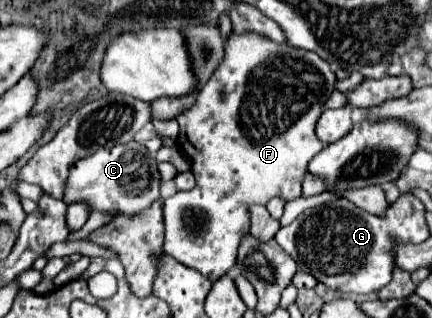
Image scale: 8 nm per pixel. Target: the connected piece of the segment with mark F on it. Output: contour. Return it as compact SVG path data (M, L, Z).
M232 33L224 51L226 57L202 87L194 105L176 117L180 125L178 147L192 157L196 187L178 191L164 201L164 253L200 271L210 281L220 279L234 267L240 233L248 229L248 205L266 205L272 197L290 201L302 195L306 167L310 159L324 149L324 143L314 133L314 125L336 83L330 65L316 53L292 45L272 45L272 41L256 37L256 33Z

